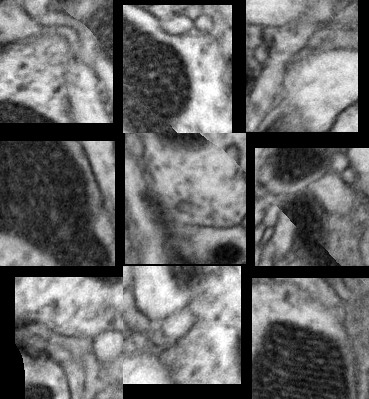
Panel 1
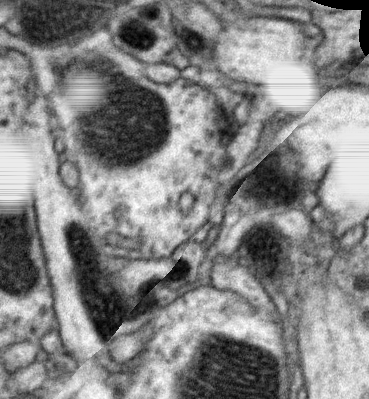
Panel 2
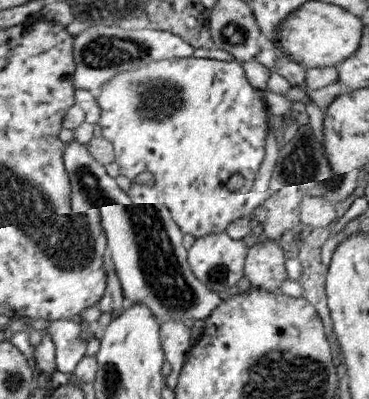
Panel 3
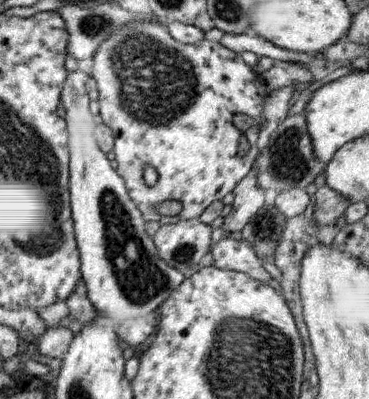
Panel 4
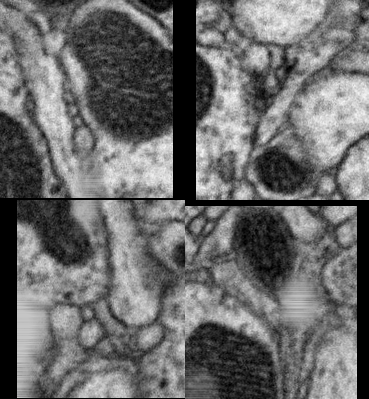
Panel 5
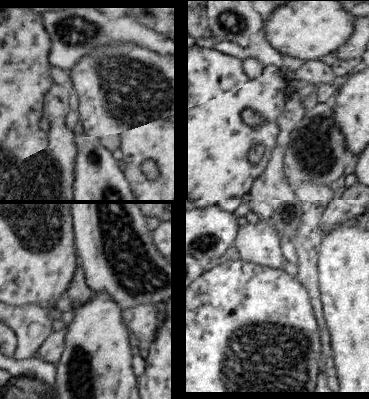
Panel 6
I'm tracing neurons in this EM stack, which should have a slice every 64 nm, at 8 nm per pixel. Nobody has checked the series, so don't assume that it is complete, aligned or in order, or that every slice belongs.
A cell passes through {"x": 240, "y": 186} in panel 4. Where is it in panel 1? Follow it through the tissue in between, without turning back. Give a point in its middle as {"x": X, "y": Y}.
{"x": 277, "y": 247}

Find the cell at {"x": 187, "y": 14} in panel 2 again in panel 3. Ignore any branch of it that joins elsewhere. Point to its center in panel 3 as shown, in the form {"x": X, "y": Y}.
{"x": 233, "y": 28}

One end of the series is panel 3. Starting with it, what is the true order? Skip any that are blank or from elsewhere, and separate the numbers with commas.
3, 6, 4, 2, 1, 5

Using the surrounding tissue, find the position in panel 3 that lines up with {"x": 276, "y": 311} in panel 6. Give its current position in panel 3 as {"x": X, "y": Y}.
{"x": 286, "y": 339}

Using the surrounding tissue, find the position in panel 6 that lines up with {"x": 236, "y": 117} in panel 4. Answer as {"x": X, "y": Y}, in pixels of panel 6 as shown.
{"x": 248, "y": 116}

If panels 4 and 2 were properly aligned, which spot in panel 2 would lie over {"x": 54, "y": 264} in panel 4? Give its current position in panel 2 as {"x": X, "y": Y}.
{"x": 28, "y": 300}

